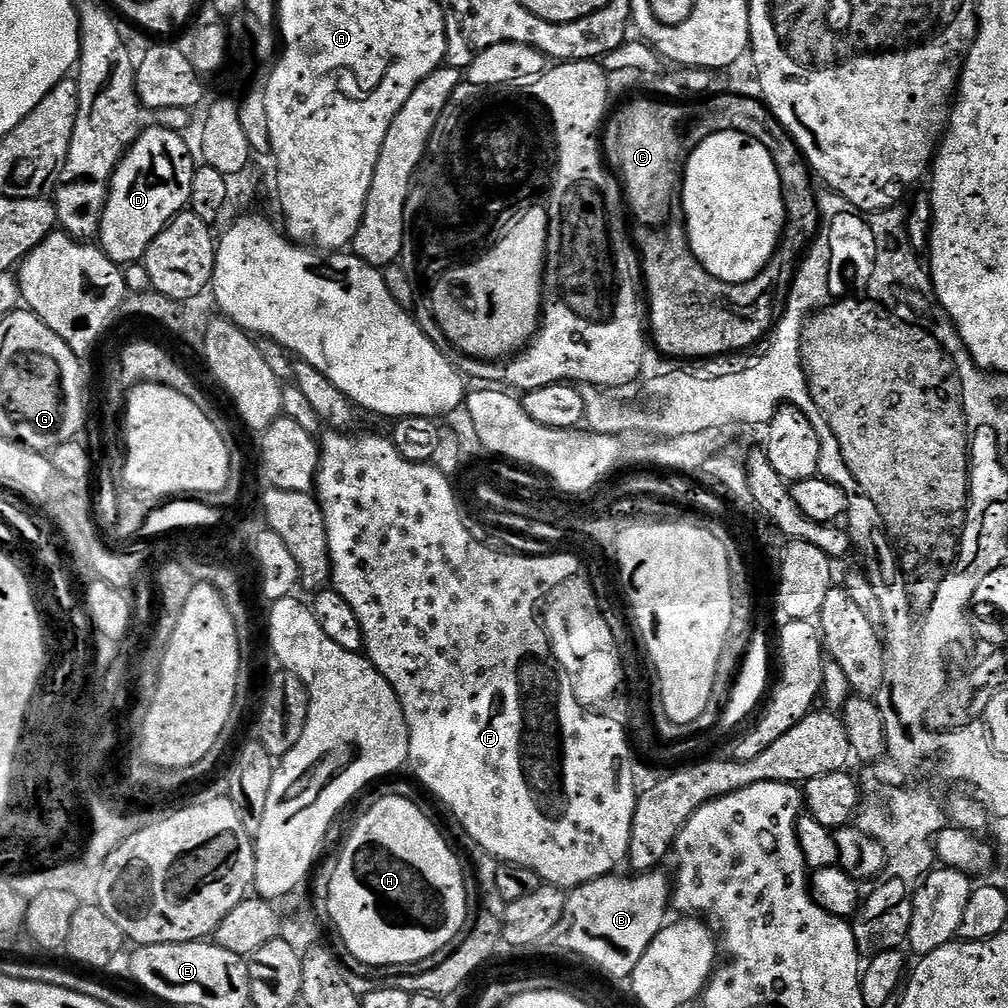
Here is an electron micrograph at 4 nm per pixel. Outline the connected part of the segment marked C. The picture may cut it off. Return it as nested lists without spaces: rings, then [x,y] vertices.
[[[640,98],[624,104],[611,113],[602,132],[602,152],[610,165],[611,171],[618,177],[624,193],[624,203],[631,219],[637,220],[640,226],[655,230],[669,223],[668,211],[672,208],[672,200],[677,199],[678,183],[682,174],[682,165],[686,159],[686,124],[684,128],[684,108],[680,102],[663,98]]]

